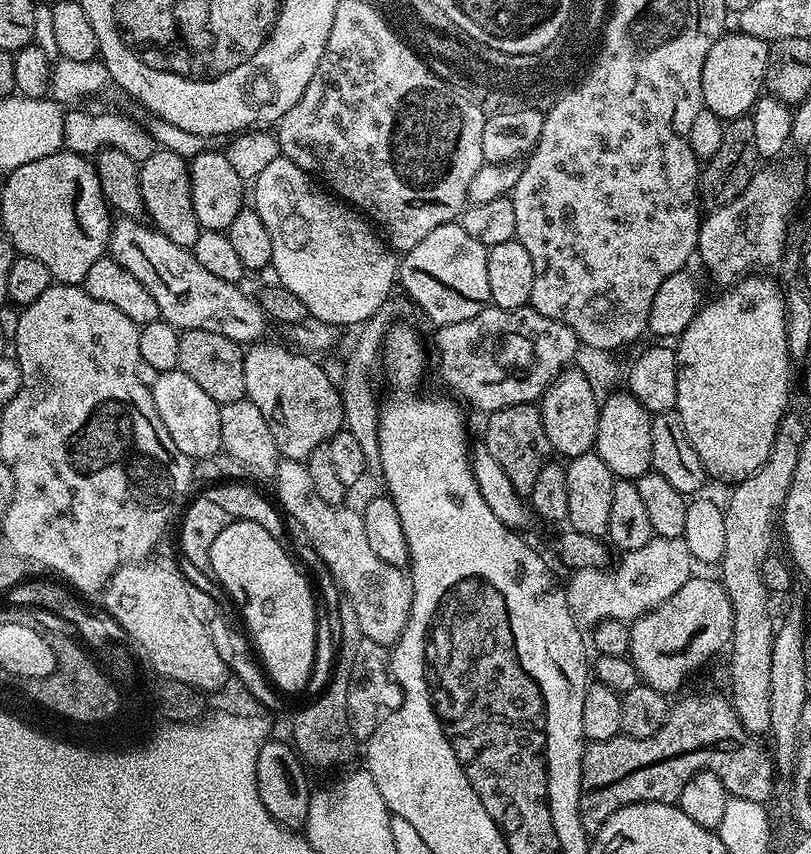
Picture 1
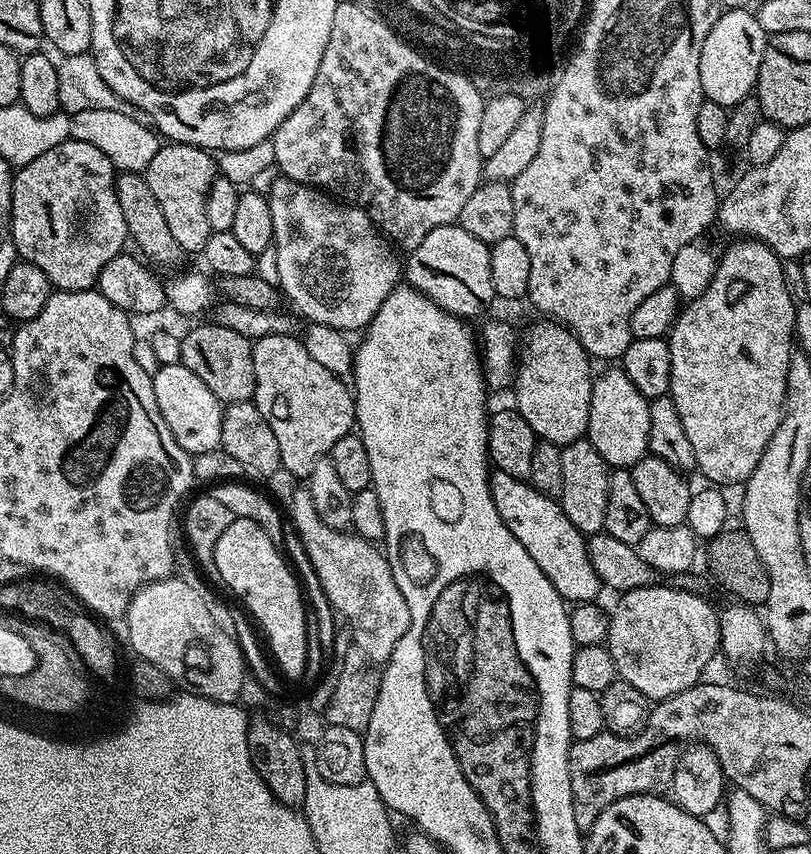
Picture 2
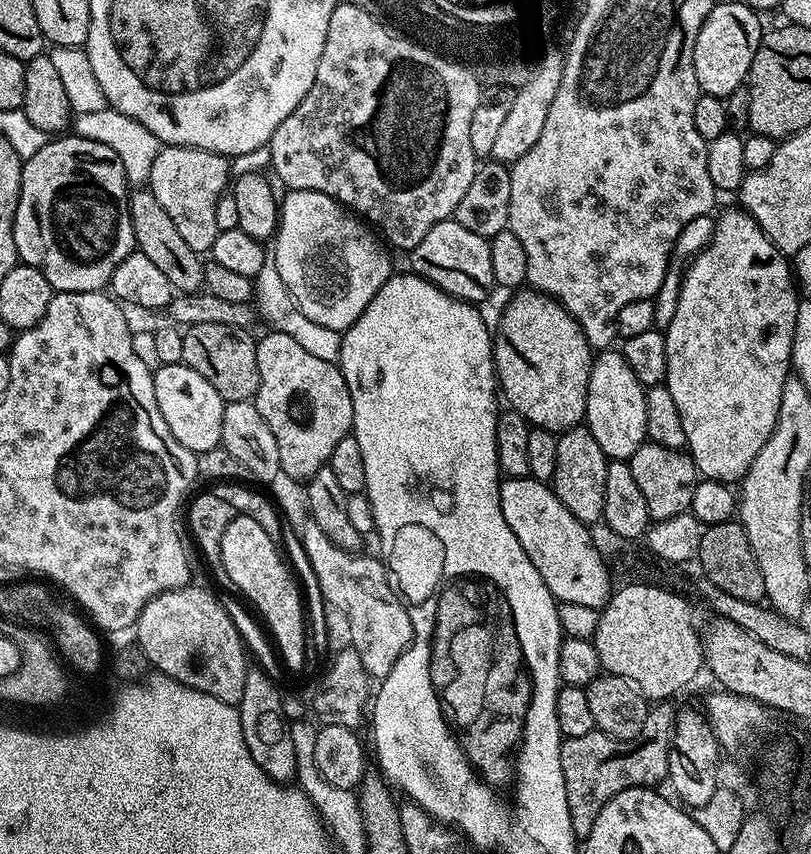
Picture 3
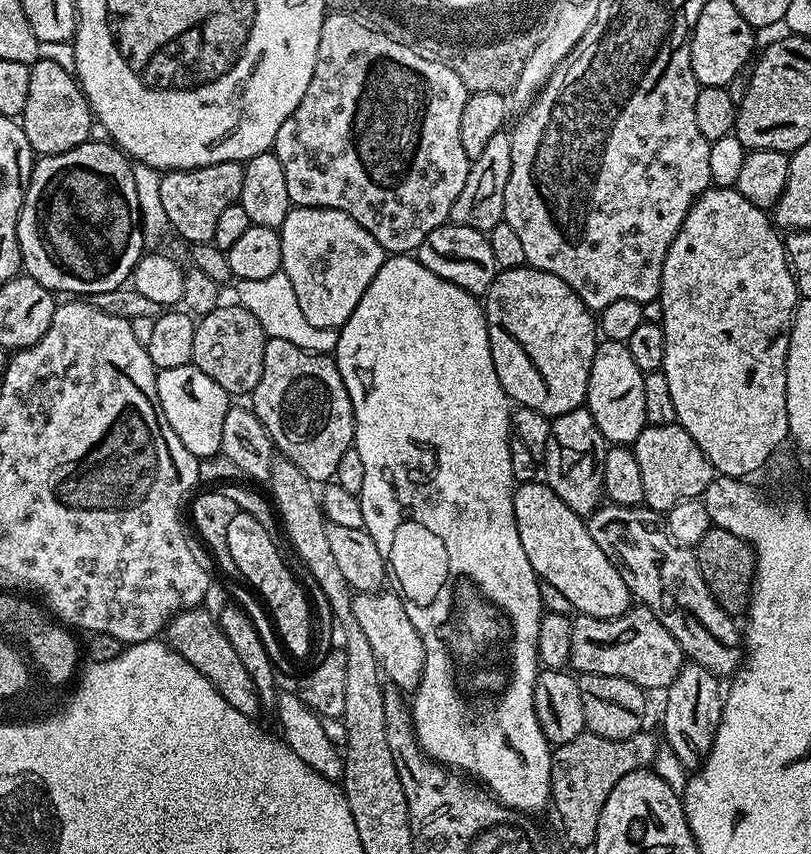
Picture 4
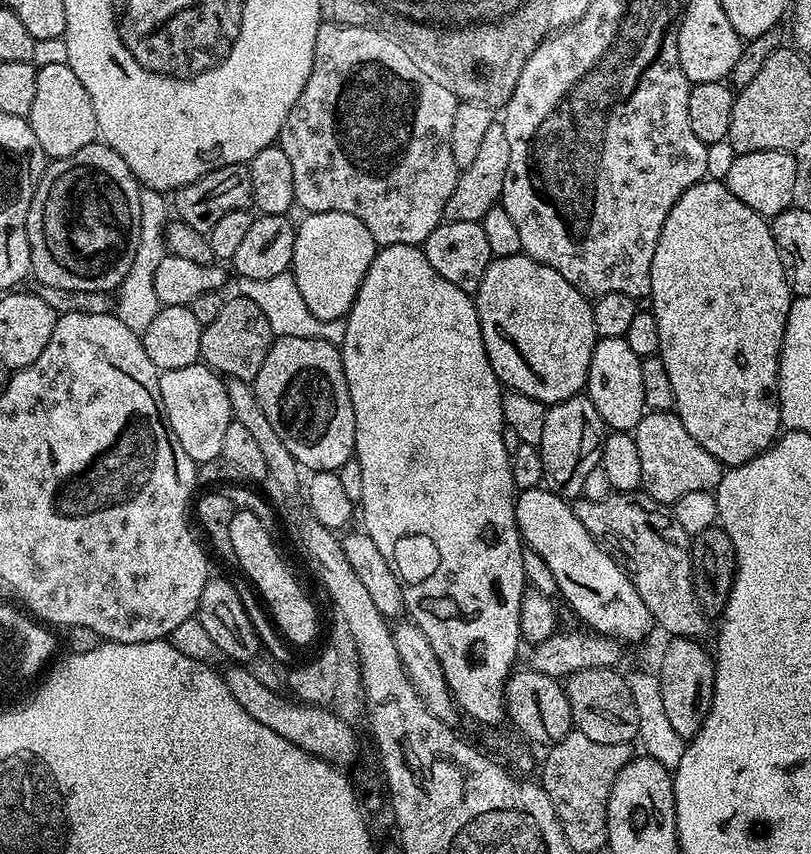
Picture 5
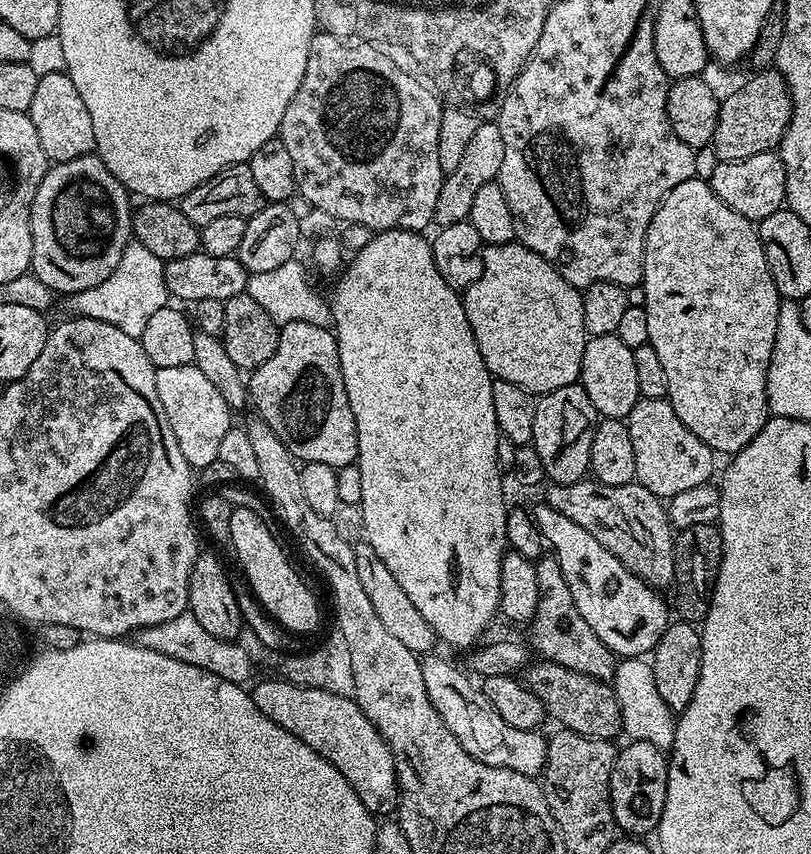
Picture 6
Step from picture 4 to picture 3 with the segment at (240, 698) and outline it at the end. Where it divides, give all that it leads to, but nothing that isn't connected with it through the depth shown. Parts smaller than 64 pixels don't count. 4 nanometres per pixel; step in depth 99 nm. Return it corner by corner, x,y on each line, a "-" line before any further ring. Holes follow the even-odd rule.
176,588
173,592
163,592
155,600
144,608
143,614
136,620
134,625
135,643
140,645
144,652
144,659
149,665
156,667
159,673
172,676
198,690
218,698
218,702
236,706
240,703
244,675
250,667
246,657
245,643
241,639
240,632
232,620
232,613
227,607
223,608
218,601
212,600
212,596
204,588

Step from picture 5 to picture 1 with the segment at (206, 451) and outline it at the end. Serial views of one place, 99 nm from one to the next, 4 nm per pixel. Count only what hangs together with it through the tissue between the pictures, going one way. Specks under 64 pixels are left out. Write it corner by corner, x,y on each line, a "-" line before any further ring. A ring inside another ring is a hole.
179,370
162,372
151,389
154,406
158,406
158,418
162,418
162,426
170,430
170,438
174,438
174,446
178,446
182,454
195,462
221,451
220,405
190,378
190,374

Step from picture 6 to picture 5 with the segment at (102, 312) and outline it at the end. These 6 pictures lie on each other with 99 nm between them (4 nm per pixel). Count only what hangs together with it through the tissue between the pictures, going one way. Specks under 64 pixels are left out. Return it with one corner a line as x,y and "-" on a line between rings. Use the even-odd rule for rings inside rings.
141,187
140,190
140,220
138,247
134,254
134,263
131,264
126,278
116,292
116,315
125,322
130,330
137,335
142,333
152,323
152,319
162,305
154,291
154,273
162,258
168,255
164,240
164,230
170,220
170,200
165,193
156,192
152,188
-
169,212
169,216
168,216

